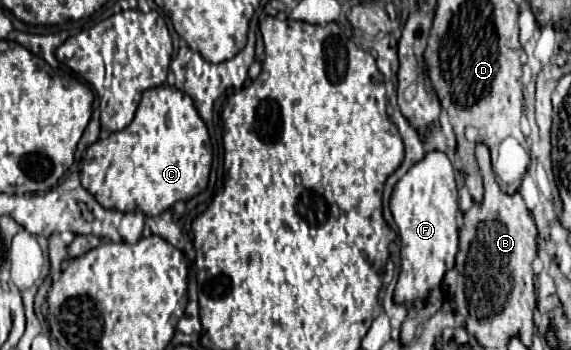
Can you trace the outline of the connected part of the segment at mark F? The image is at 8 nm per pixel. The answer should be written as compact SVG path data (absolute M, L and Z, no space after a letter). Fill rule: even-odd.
M430 151L394 185L390 195L390 211L400 231L400 263L402 271L396 283L394 299L406 305L422 305L422 297L440 285L444 273L454 267L458 251L458 195L454 169L446 153Z

